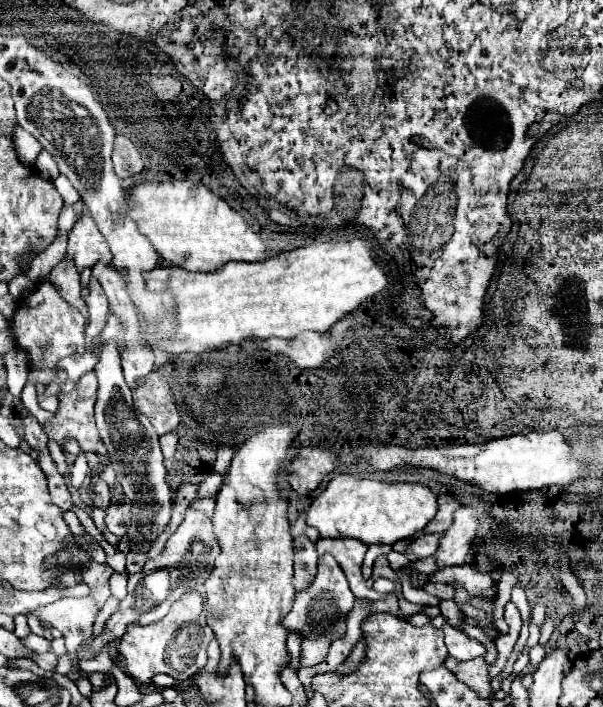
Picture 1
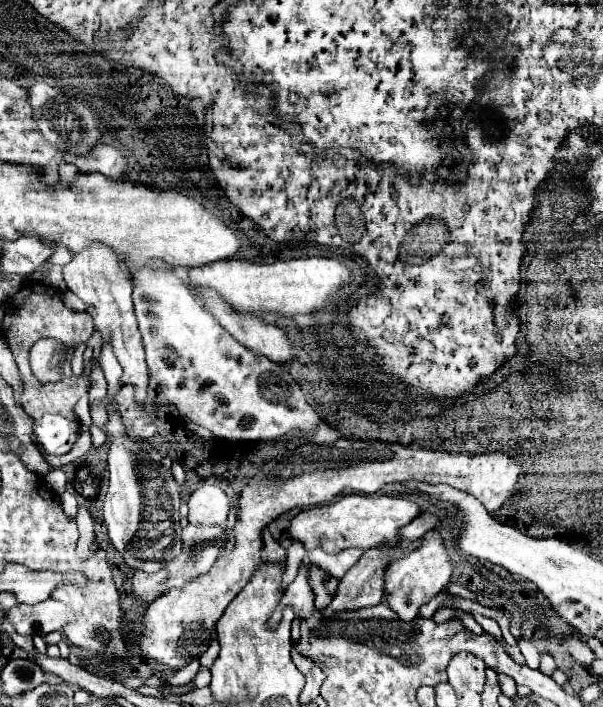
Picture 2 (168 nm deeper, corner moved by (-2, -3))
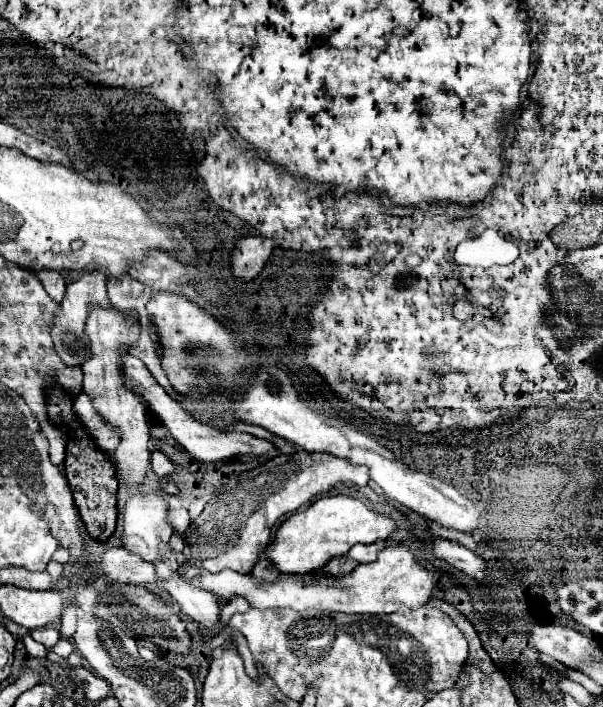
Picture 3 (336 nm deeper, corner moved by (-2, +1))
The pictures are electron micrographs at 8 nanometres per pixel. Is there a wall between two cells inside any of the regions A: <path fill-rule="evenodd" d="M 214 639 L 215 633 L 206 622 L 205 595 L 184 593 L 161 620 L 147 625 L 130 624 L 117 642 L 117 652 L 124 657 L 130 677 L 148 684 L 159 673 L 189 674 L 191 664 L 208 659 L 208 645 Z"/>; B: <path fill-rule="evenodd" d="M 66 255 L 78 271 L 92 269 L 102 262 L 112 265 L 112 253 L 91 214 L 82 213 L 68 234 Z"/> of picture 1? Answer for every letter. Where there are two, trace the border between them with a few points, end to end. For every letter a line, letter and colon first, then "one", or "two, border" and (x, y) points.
A: one
B: one

